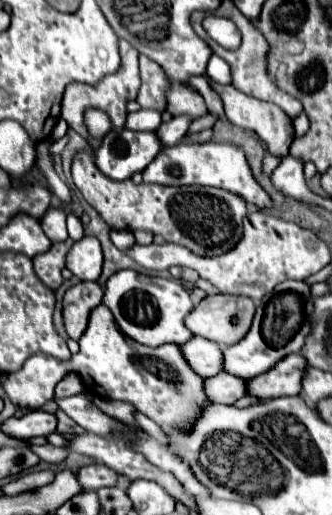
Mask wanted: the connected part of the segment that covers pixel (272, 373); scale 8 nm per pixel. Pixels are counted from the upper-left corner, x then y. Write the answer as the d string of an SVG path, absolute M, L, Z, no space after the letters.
M291 353L283 357L283 361L275 365L275 369L269 369L267 373L261 373L259 377L253 377L251 381L247 381L247 395L259 401L299 395L305 365L307 363L299 353Z

